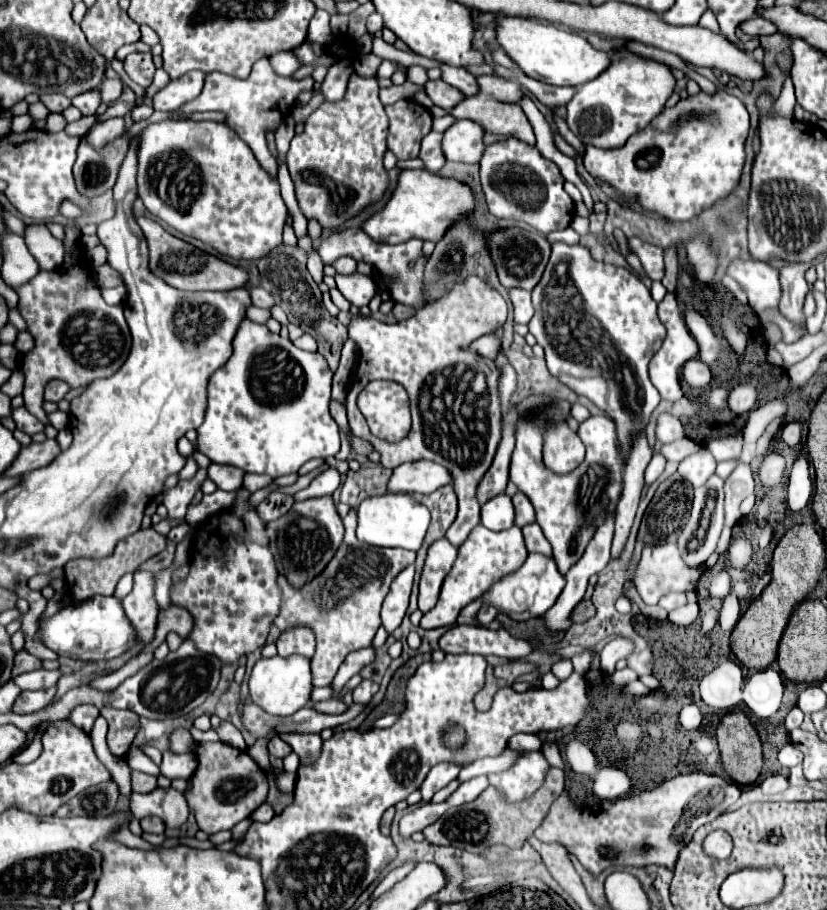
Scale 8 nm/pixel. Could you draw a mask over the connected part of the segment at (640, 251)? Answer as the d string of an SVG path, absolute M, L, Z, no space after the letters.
M629 238L629 248L635 252L647 276L652 281L663 278L663 250L639 238Z

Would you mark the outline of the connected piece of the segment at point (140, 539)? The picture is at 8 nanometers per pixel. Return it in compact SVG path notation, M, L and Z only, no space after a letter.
M151 526L149 528L141 528L139 532L127 536L127 540L121 540L113 552L113 556L105 558L105 560L71 560L65 566L65 584L69 590L69 596L73 600L87 600L93 598L97 594L101 596L113 596L115 586L119 582L119 578L127 572L135 572L145 560L149 560L151 556L163 552L167 548L167 538L161 536L159 532L155 532Z

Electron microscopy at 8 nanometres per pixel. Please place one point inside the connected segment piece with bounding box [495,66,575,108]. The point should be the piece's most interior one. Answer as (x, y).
(553, 96)

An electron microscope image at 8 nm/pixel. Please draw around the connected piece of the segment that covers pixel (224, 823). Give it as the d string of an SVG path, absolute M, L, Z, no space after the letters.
M175 730L171 734L171 750L173 752L187 752L195 746L195 754L199 766L191 776L191 792L187 794L189 808L195 812L197 824L203 832L215 834L221 830L231 830L241 820L249 818L255 808L265 802L269 784L265 772L251 760L247 752L231 748L227 744L197 744L187 730Z

